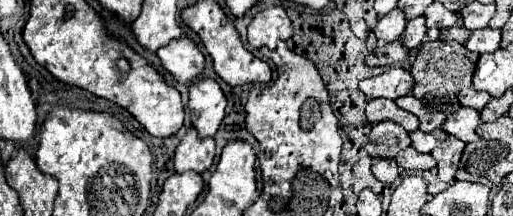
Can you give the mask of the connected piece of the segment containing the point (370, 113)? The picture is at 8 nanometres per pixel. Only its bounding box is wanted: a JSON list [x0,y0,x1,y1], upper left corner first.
[366,98,420,132]

